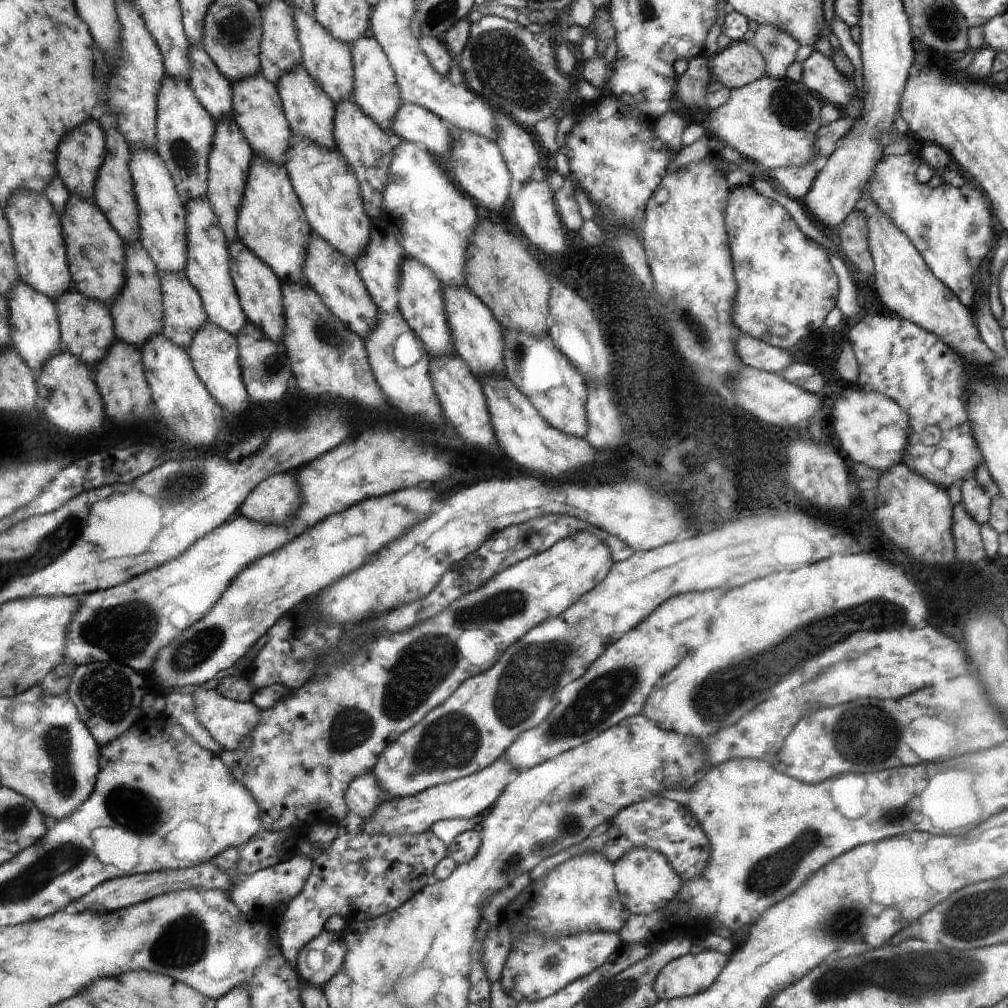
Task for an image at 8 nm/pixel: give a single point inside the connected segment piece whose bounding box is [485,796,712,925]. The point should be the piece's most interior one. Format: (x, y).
(658, 823)

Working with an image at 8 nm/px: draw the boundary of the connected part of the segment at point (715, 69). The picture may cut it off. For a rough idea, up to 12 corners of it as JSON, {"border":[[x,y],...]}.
{"border":[[746,40],[718,51],[712,78],[727,90],[766,75],[763,54]]}

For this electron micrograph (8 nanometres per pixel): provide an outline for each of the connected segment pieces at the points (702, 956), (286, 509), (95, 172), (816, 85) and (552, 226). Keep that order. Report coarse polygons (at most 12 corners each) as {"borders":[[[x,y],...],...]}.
{"borders":[[[703,949],[661,970],[662,999],[706,990],[729,961]],[[292,472],[262,481],[242,515],[288,524],[302,504]],[[99,117],[66,136],[58,170],[72,195],[96,198],[108,154]],[[814,50],[803,85],[843,108],[857,98],[854,82],[832,58]],[[525,180],[513,200],[518,230],[544,252],[566,234],[546,180]]]}

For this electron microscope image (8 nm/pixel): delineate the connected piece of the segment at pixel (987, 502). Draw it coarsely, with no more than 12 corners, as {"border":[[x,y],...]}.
{"border":[[972,476],[962,482],[961,501],[981,525],[988,523],[992,497]]}

